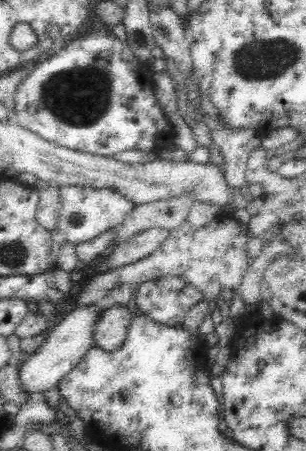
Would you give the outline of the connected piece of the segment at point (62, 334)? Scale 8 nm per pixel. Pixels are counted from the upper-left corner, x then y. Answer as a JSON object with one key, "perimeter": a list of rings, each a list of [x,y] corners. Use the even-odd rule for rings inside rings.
{"perimeter":[[[100,304],[77,306],[64,319],[46,334],[44,344],[33,354],[27,356],[22,370],[19,371],[22,389],[32,395],[44,393],[56,387],[62,378],[84,358],[84,355],[95,346],[94,329],[101,314],[106,310]]]}

